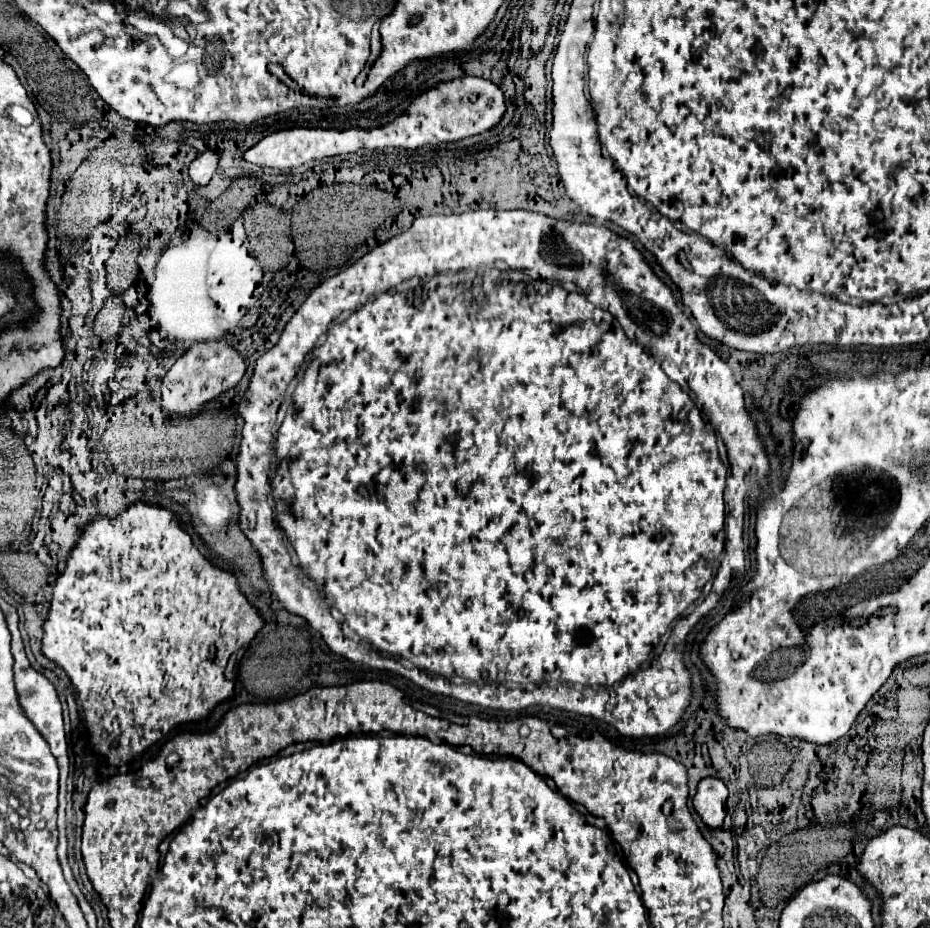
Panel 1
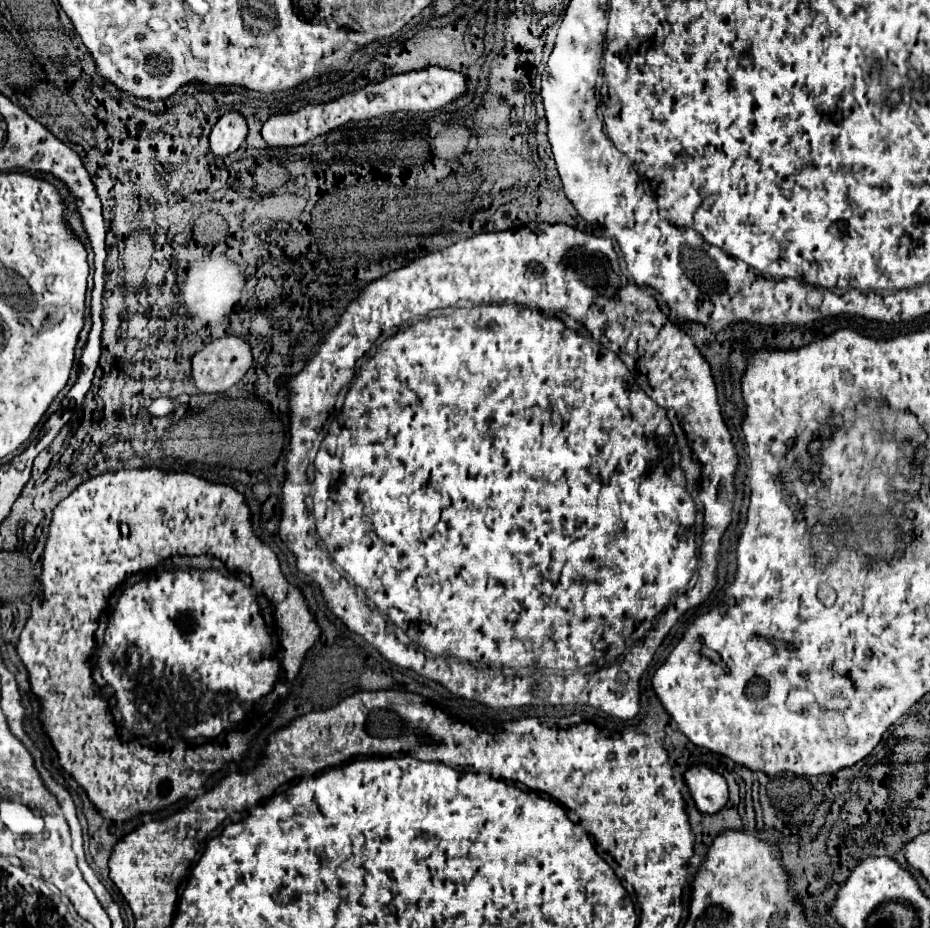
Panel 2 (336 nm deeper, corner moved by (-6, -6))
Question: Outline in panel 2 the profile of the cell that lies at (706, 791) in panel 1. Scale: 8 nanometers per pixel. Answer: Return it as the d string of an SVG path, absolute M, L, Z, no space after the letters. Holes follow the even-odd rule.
M692 766L684 774L684 780L700 812L716 814L726 806L728 786L726 786L726 780L718 772L712 772L706 766Z

